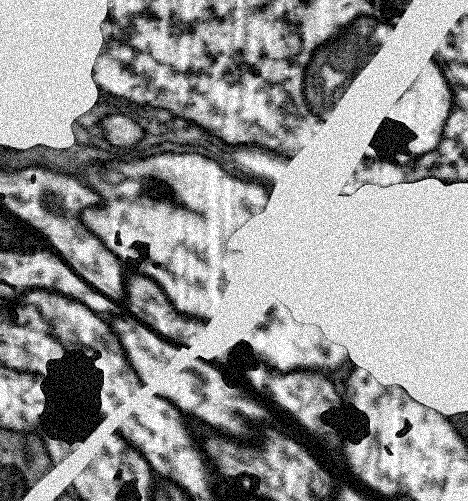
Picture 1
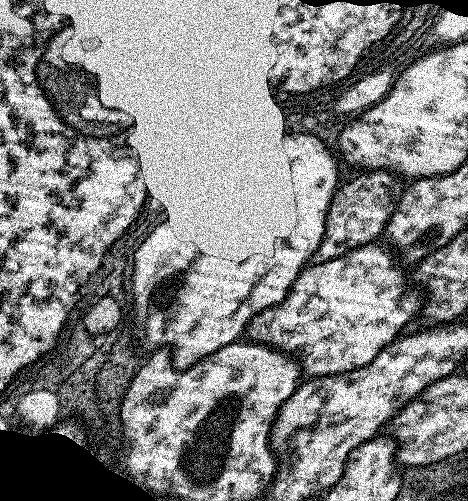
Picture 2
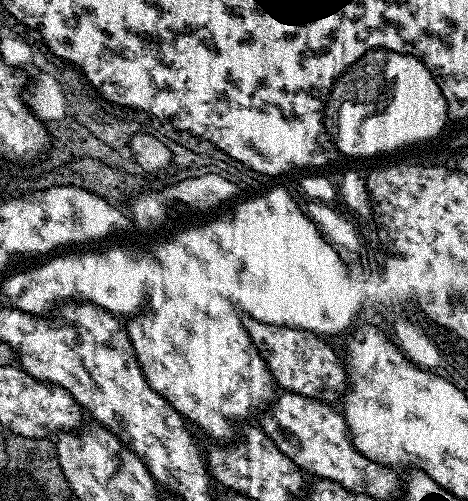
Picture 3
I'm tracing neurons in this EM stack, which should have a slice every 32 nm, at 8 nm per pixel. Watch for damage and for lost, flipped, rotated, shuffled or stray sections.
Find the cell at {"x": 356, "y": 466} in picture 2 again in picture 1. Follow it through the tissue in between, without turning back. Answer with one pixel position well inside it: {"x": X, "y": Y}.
{"x": 14, "y": 402}

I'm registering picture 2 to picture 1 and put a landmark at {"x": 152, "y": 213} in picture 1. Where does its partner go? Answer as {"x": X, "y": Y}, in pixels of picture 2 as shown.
{"x": 185, "y": 304}

